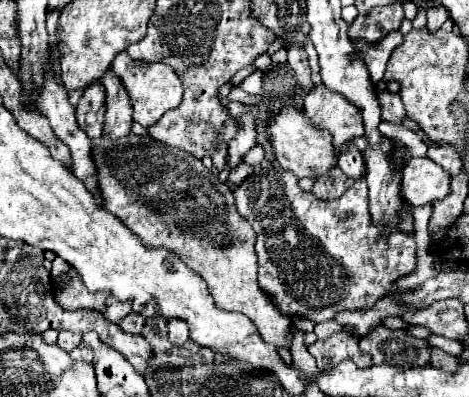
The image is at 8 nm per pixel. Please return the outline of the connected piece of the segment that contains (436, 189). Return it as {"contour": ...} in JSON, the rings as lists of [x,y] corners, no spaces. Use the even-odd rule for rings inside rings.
{"contour":[[[409,157],[403,167],[401,195],[413,207],[423,207],[451,193],[451,175],[429,157]]]}

